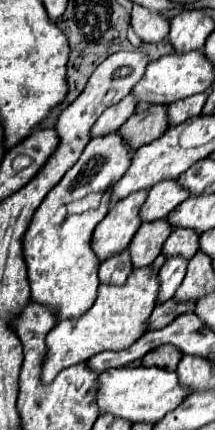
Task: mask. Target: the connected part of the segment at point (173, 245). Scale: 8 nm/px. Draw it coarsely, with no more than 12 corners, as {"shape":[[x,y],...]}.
{"shape":[[172,230],[164,258],[190,260],[198,252],[198,234]]}

